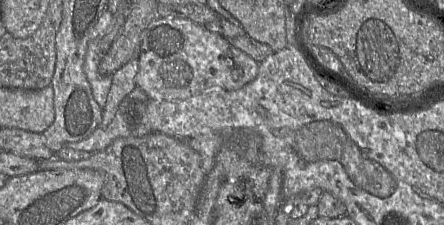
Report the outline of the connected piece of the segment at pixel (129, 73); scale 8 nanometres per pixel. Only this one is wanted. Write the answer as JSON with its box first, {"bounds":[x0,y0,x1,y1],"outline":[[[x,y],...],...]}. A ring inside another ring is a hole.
{"bounds":[100,57,138,127],"outline":[[[138,57],[131,59],[112,75],[110,90],[102,111],[100,126],[106,127],[112,121],[121,101],[136,87]]]}

